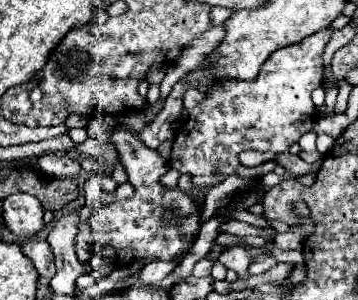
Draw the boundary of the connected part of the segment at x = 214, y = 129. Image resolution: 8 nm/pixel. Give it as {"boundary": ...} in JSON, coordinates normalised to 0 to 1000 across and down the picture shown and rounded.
{"boundary":[[[925,97],[891,103],[835,143],[818,143],[807,157],[791,157],[779,170],[768,170],[729,223],[729,243],[712,270],[628,270],[628,277],[606,277],[601,297],[589,297],[584,310],[561,310],[550,297],[522,297],[511,310],[511,357],[522,363],[528,390],[522,403],[506,417],[506,430],[494,437],[494,457],[483,470],[483,503],[472,523],[472,557],[494,563],[500,577],[522,577],[534,583],[534,603],[545,623],[573,623],[589,630],[595,623],[595,563],[617,563],[617,577],[640,577],[640,583],[668,583],[679,597],[723,597],[740,577],[763,570],[774,537],[746,537],[729,543],[723,557],[679,557],[668,543],[668,510],[690,503],[690,497],[712,497],[712,503],[757,503],[768,517],[779,510],[802,510],[807,490],[818,477],[835,470],[835,457],[858,437],[869,437],[874,410],[880,410],[880,350],[869,337],[869,303],[885,297],[891,283],[902,283],[902,163],[913,150],[913,137],[925,130]]]}

